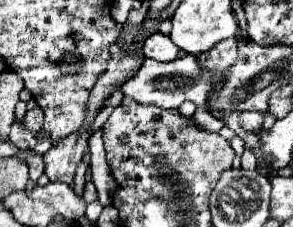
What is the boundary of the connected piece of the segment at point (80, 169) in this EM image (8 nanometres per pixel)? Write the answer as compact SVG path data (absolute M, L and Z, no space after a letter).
M81 161L76 169L76 174L73 183L73 189L76 194L82 198L84 186L86 184L85 175L88 170L89 165Z

